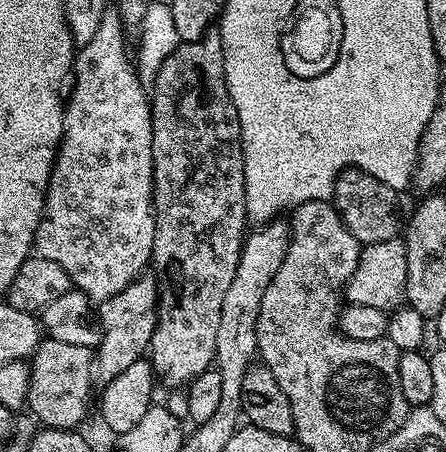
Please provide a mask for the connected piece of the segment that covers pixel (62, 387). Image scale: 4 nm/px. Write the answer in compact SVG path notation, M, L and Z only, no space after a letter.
M43 338L28 360L30 388L28 389L28 411L39 419L43 428L60 430L78 429L90 411L90 386L96 383L96 359L91 348L84 345L68 345L68 341Z

